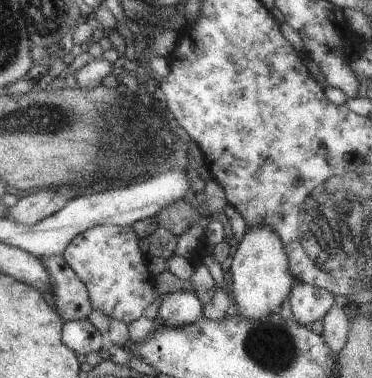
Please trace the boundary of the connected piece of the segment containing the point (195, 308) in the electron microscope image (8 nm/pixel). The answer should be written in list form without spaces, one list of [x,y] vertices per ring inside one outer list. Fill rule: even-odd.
[[[187,289],[161,294],[158,301],[160,303],[156,309],[157,321],[166,327],[190,325],[202,316],[201,303]]]

